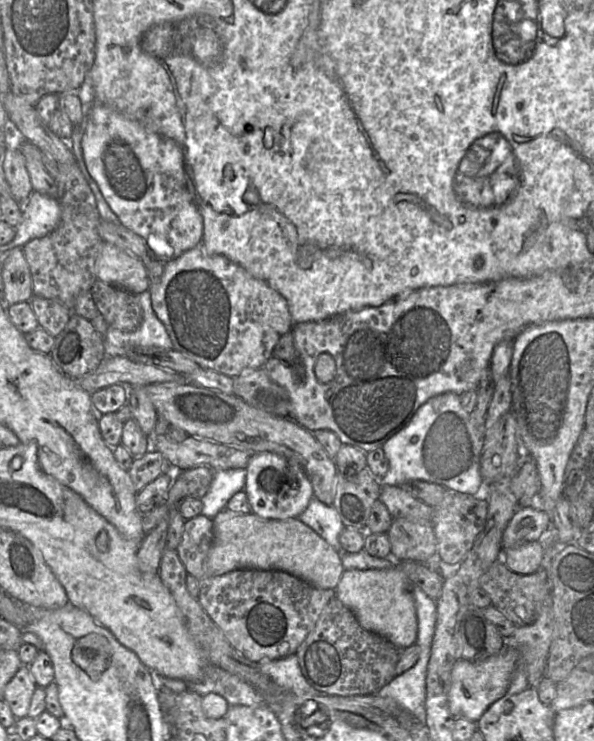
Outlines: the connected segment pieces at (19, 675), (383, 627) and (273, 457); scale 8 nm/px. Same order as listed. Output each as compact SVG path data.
M23 665L17 671L15 676L6 685L3 695L2 695L2 699L7 702L7 704L11 708L13 715L16 717L16 719L27 716L31 699L36 687L37 685L31 675L28 665Z
M396 562L386 569L344 570L336 587L336 596L353 611L359 624L366 630L378 634L392 644L408 648L416 643L418 622L412 582Z
M259 452L251 455L246 466L246 493L251 512L264 519L297 518L314 497L311 482L302 467L281 454Z

